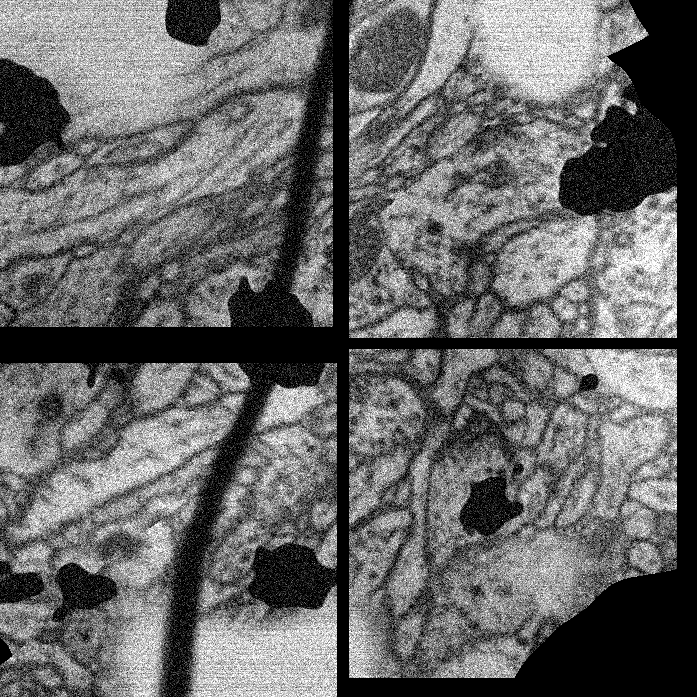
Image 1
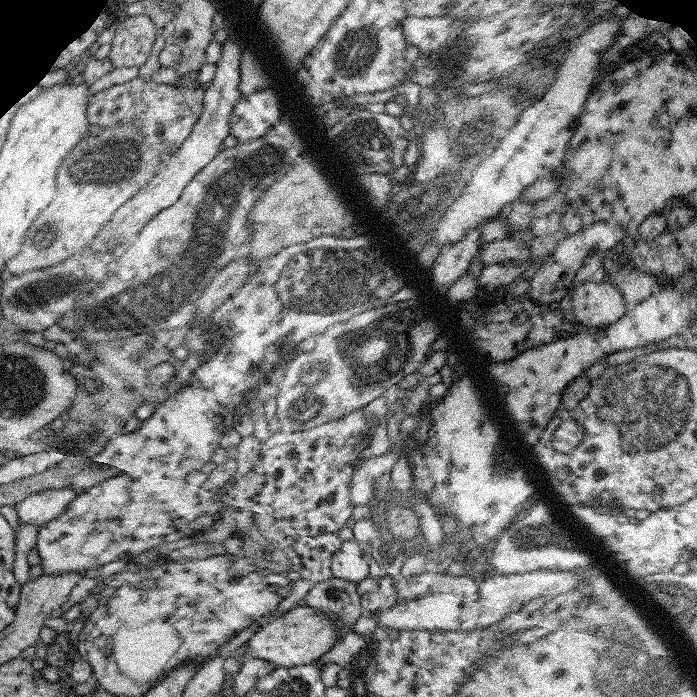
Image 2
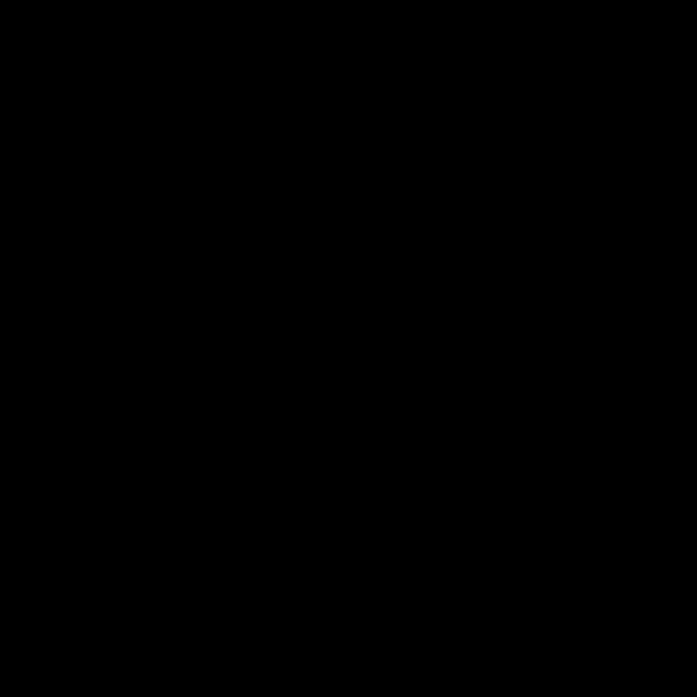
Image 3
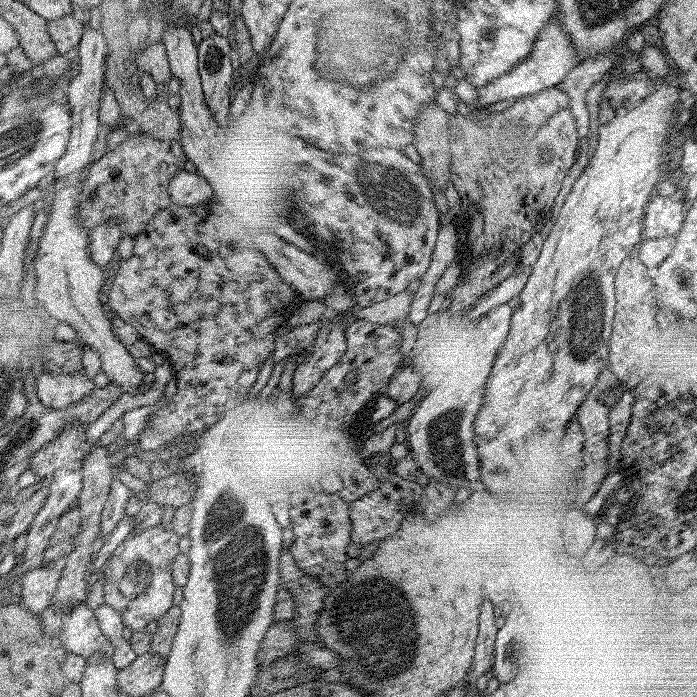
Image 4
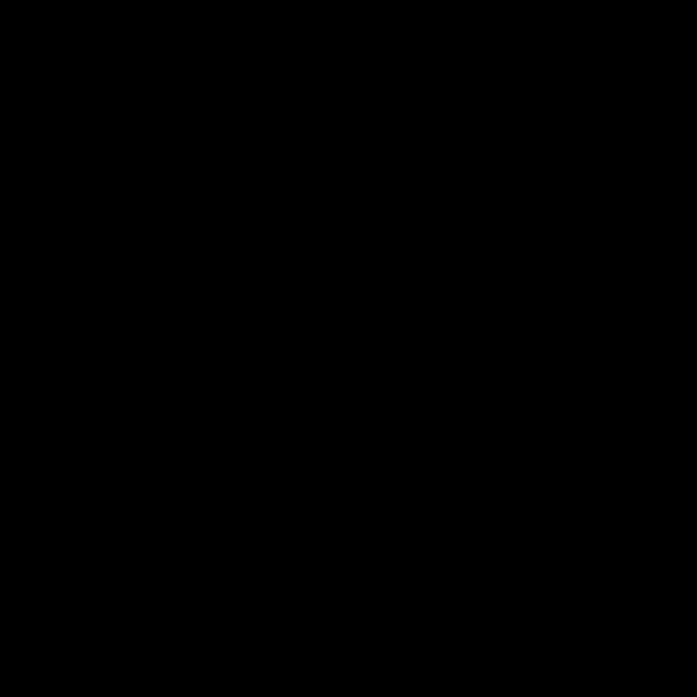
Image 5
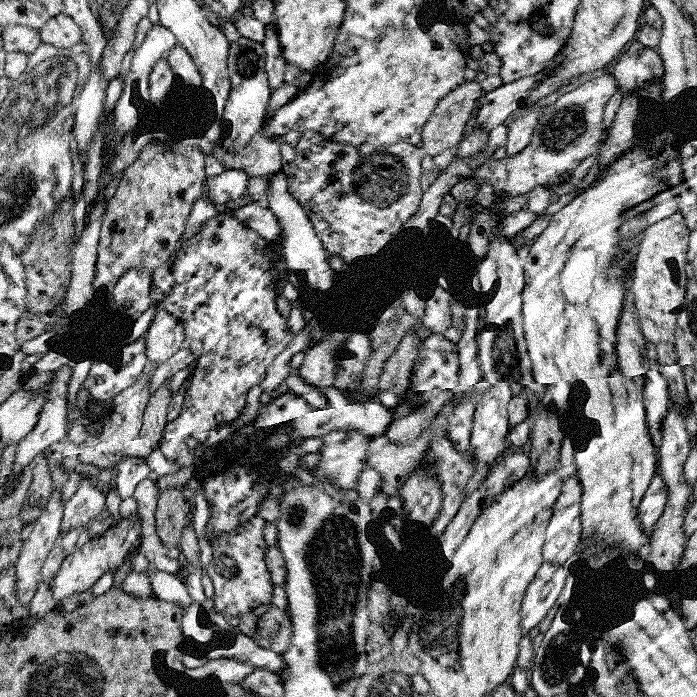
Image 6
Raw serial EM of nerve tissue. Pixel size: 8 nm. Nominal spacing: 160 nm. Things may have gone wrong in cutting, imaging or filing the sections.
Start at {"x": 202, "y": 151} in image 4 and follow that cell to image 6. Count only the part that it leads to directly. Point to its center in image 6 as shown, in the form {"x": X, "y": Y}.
{"x": 177, "y": 9}

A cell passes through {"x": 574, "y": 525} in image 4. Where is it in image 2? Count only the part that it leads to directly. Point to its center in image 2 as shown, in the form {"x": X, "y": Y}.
{"x": 253, "y": 116}

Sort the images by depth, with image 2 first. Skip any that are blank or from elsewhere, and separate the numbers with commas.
2, 1, 6, 4

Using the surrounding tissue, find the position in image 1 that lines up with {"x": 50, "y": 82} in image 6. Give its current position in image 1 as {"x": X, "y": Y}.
{"x": 603, "y": 549}

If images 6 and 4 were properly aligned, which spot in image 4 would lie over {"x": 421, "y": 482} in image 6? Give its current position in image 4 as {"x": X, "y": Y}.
{"x": 314, "y": 501}

